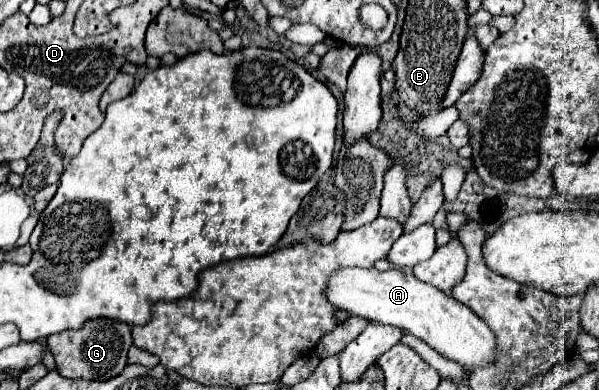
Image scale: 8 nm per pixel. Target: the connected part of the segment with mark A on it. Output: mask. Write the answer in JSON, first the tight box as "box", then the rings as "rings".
{"box":[325,268,495,370],"rings":[[[343,268],[335,270],[325,284],[325,298],[335,310],[361,316],[377,324],[391,324],[415,334],[439,354],[459,362],[471,370],[495,360],[495,336],[477,316],[453,296],[439,292],[435,286],[417,280],[409,270],[375,270],[375,268]]]}

